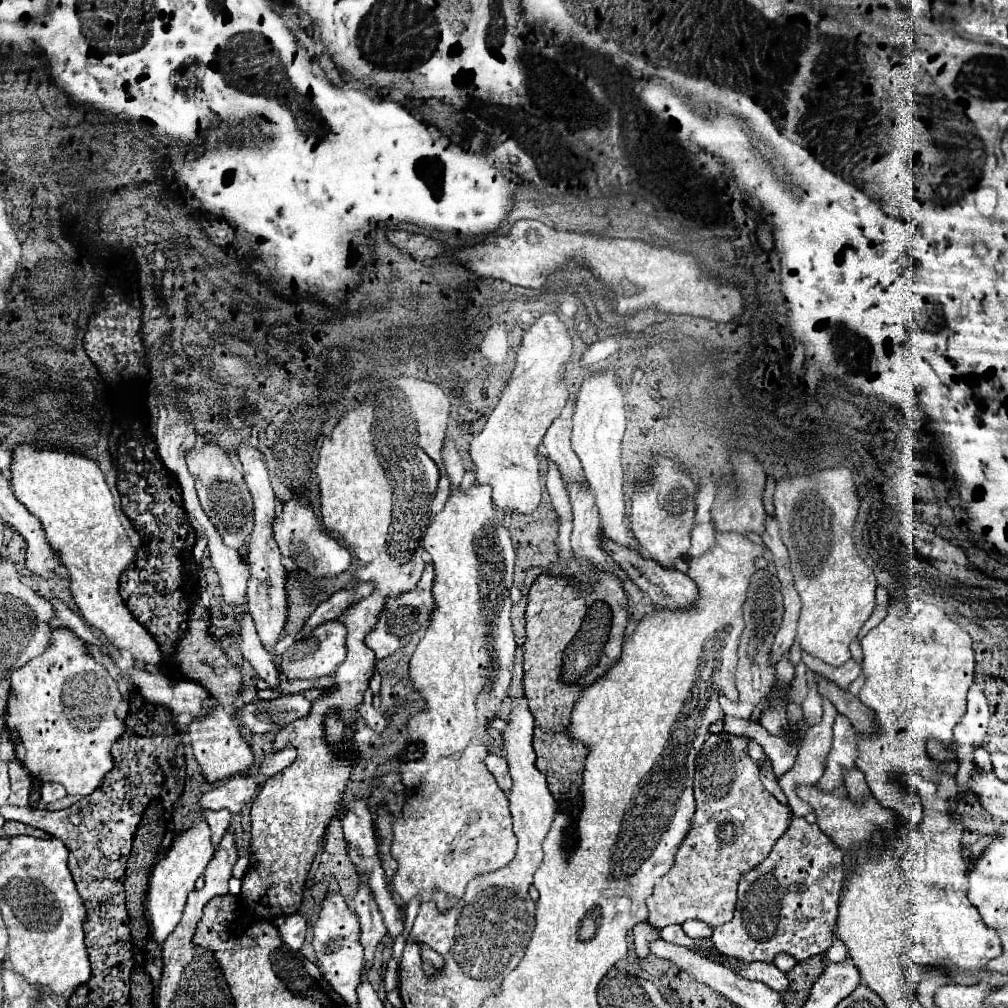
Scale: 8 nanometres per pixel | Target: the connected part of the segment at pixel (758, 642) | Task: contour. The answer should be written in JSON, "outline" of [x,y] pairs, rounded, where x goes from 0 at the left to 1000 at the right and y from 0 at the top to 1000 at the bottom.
{"outline":[[[751,566],[745,574],[741,598],[739,598],[739,626],[735,628],[733,636],[733,658],[729,666],[729,680],[733,686],[731,697],[727,695],[717,695],[715,701],[719,709],[733,711],[733,713],[743,713],[749,699],[753,699],[763,684],[767,682],[769,676],[769,660],[765,658],[765,638],[769,632],[769,626],[773,626],[773,614],[777,610],[777,596],[775,596],[775,578],[771,576],[769,570],[763,566]]]}

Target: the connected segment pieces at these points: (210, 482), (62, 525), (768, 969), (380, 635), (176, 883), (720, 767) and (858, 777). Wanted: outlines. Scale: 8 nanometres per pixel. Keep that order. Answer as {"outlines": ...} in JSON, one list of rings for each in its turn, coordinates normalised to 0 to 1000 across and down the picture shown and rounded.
{"outlines":[[[[211,439],[195,441],[184,451],[184,455],[186,455],[186,463],[189,471],[193,473],[195,491],[199,495],[199,501],[205,513],[215,523],[217,531],[221,533],[221,539],[225,543],[237,545],[239,541],[247,537],[247,529],[251,527],[251,497],[249,497],[245,479],[241,475],[239,459]]],[[[31,439],[19,441],[13,445],[11,483],[15,493],[43,519],[49,541],[59,547],[63,561],[70,568],[70,590],[82,614],[102,626],[114,642],[130,646],[136,660],[160,662],[164,654],[158,640],[126,606],[116,586],[116,576],[134,555],[136,543],[128,539],[122,527],[96,457],[63,447],[41,447]]],[[[735,953],[735,963],[731,963],[735,969],[741,969],[745,973],[755,973],[767,983],[779,987],[783,983],[783,973],[779,965],[775,965],[767,955],[737,955]]],[[[424,564],[418,570],[418,574],[416,574],[416,578],[414,578],[412,584],[402,586],[402,588],[398,588],[394,592],[388,592],[386,598],[380,602],[380,606],[376,608],[376,616],[374,616],[372,624],[362,630],[362,640],[366,644],[370,644],[372,656],[384,654],[384,646],[390,648],[396,642],[404,640],[408,636],[408,628],[412,628],[420,618],[426,616],[426,610],[432,604],[430,588],[428,588],[428,578],[430,578],[430,564]]],[[[195,814],[188,822],[180,824],[172,836],[166,840],[164,850],[160,850],[148,870],[148,882],[146,882],[146,908],[148,908],[148,922],[150,932],[156,936],[162,936],[166,928],[176,920],[182,908],[184,894],[188,886],[193,882],[193,874],[201,868],[205,856],[211,850],[211,836],[209,836],[209,824],[205,820],[205,814]]],[[[723,727],[703,729],[701,737],[691,749],[689,755],[689,795],[691,805],[688,811],[688,822],[676,836],[670,858],[662,868],[658,868],[652,878],[650,886],[644,890],[644,918],[650,922],[662,920],[666,916],[676,918],[682,912],[693,912],[703,920],[717,918],[727,912],[729,894],[731,894],[731,876],[737,866],[749,862],[757,852],[761,852],[765,840],[783,820],[785,803],[771,795],[755,777],[753,759],[741,749],[743,731],[729,731]]],[[[844,763],[838,767],[838,783],[844,791],[856,791],[856,789],[862,789],[862,781],[858,777],[858,771],[852,763]]]]}

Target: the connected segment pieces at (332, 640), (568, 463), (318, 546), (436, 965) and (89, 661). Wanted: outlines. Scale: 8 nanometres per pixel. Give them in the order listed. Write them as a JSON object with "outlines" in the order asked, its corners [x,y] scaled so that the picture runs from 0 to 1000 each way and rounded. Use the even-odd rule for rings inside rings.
{"outlines":[[[[324,616],[313,622],[311,626],[307,624],[301,628],[285,646],[279,650],[279,666],[285,676],[293,674],[316,674],[320,670],[330,670],[332,662],[342,654],[344,642],[342,642],[342,630],[344,624],[336,616]]],[[[568,398],[563,400],[561,404],[563,408],[557,410],[549,422],[545,424],[539,441],[545,449],[545,453],[555,461],[559,475],[561,477],[578,477],[578,465],[574,459],[574,453],[570,451],[568,443],[566,443],[566,426],[568,426]]],[[[289,493],[287,497],[281,497],[277,501],[277,509],[271,515],[271,533],[277,541],[277,547],[281,553],[287,553],[293,557],[293,561],[303,566],[305,570],[313,572],[313,574],[320,574],[320,572],[334,572],[336,568],[344,566],[348,561],[348,549],[346,545],[342,545],[334,535],[330,535],[328,531],[324,531],[318,525],[318,519],[314,517],[309,499],[299,497]]],[[[418,939],[418,945],[420,945],[420,959],[428,965],[436,963],[439,959],[439,949],[432,943],[428,943],[426,939]]],[[[55,624],[51,628],[51,640],[47,646],[11,670],[11,688],[5,707],[5,717],[15,737],[17,753],[29,763],[29,767],[41,777],[61,777],[68,789],[90,789],[102,775],[104,767],[112,763],[110,739],[124,725],[124,715],[114,711],[114,701],[120,695],[114,674],[108,666],[92,654],[82,634],[72,626]]]]}

